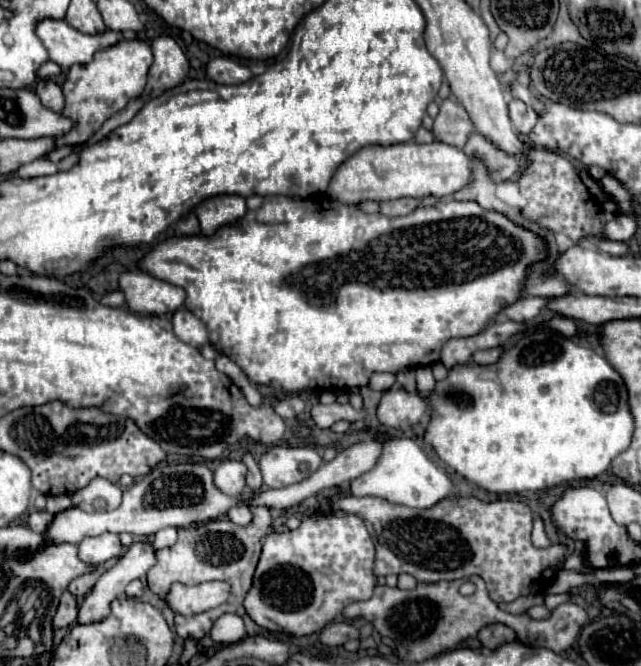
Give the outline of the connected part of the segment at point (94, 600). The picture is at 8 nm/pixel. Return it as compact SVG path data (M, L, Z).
M135 542L121 560L107 570L93 590L85 596L83 604L79 606L79 624L95 624L103 622L109 616L109 606L115 598L125 594L125 586L135 580L143 578L147 570L155 564L155 548L147 542Z

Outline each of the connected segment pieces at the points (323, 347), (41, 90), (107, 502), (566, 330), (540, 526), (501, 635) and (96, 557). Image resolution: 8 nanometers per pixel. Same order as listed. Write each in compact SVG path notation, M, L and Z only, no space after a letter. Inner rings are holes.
M265 196L259 210L247 210L243 218L233 224L221 226L213 236L171 236L159 242L153 250L149 250L139 262L137 268L161 278L165 282L173 282L187 292L187 310L191 310L209 330L209 342L215 346L219 354L229 356L251 382L263 384L269 388L299 392L307 388L319 390L353 390L367 386L371 372L399 372L403 368L415 368L429 364L427 354L435 352L435 360L439 360L439 352L443 342L459 336L473 336L481 332L493 316L507 304L515 302L521 296L523 282L527 276L529 264L543 258L541 252L543 240L529 230L513 224L507 216L491 210L483 210L477 202L437 202L435 206L417 208L413 214L389 218L381 212L365 214L357 206L341 204L341 202L293 202L285 196Z
M39 80L37 86L35 86L35 92L39 96L39 100L43 102L43 106L55 110L55 112L61 112L63 106L65 106L65 98L63 98L63 92L61 92L61 86L53 80Z
M93 478L89 486L77 490L71 494L73 506L85 510L85 512L103 512L113 510L121 504L121 488L117 484L111 484L105 478Z
M563 316L553 318L551 322L547 322L547 326L553 328L553 330L557 330L557 332L561 332L563 336L575 336L575 334L577 334L577 326L575 326L575 322L569 320L569 318L563 318Z
M539 516L533 518L533 544L537 548L547 548L551 544L549 538L547 538L547 532L545 532L545 524Z
M489 624L489 626L483 626L477 634L479 642L489 648L489 650L495 650L499 644L503 642L513 642L517 636L511 628L507 628L505 624Z
M111 532L83 538L79 544L79 558L81 558L81 562L85 562L89 566L103 564L121 554L123 554L123 546L119 542L119 536L111 534Z

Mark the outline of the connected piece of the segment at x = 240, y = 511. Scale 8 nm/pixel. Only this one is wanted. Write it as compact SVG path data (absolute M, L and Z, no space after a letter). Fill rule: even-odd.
M237 506L237 508L231 508L231 510L229 510L227 518L229 518L231 522L239 524L239 526L247 526L247 524L253 520L253 514L251 514L251 510L249 510L247 506Z

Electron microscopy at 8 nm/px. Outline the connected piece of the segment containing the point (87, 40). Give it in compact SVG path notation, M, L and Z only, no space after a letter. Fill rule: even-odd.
M45 18L37 22L37 36L49 52L49 60L67 70L73 64L87 64L93 60L93 52L117 44L123 36L119 32L107 30L103 34L83 34L71 28L65 20Z

